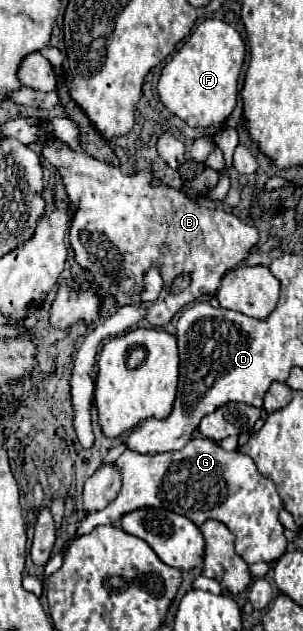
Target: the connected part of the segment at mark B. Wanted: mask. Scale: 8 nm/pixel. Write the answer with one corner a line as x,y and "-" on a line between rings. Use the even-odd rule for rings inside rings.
45,142
41,152
61,174
69,202
73,204
69,242
75,250
75,260
81,268
91,270
99,290
125,306
137,298
147,268
155,262
161,266
165,284
145,316
151,326
163,326
185,304
205,294
215,294
223,274
243,262
251,246
259,240
253,226
243,224
237,216
207,200
187,198
169,186
151,188
149,180
153,174
149,168
125,176
119,168
89,154
73,154
61,142
-
179,274
191,274
191,284
187,290
173,294
169,286

